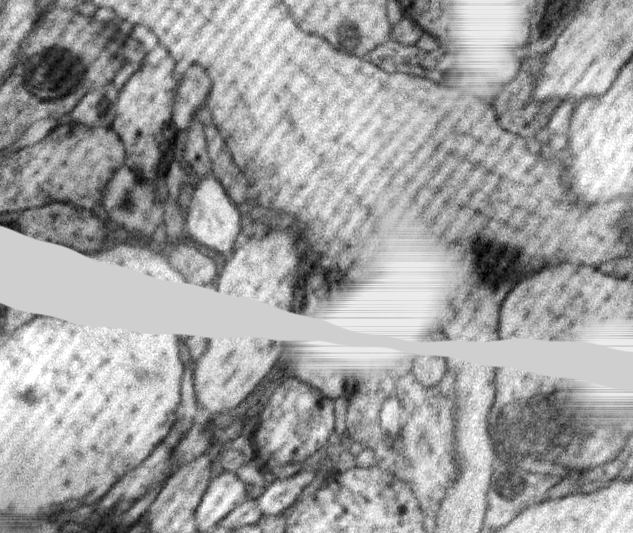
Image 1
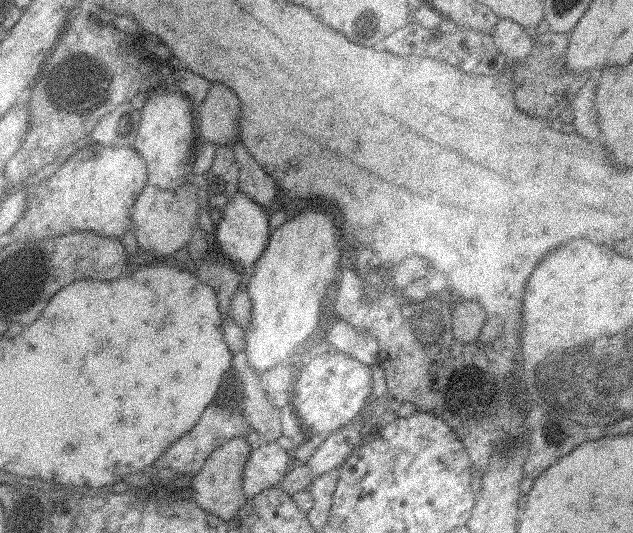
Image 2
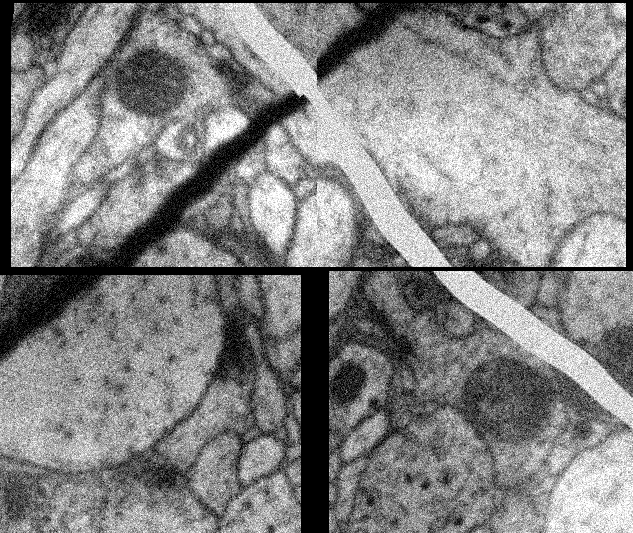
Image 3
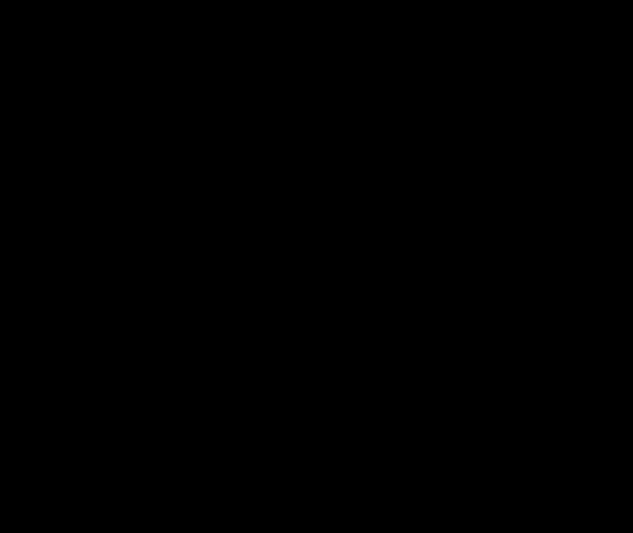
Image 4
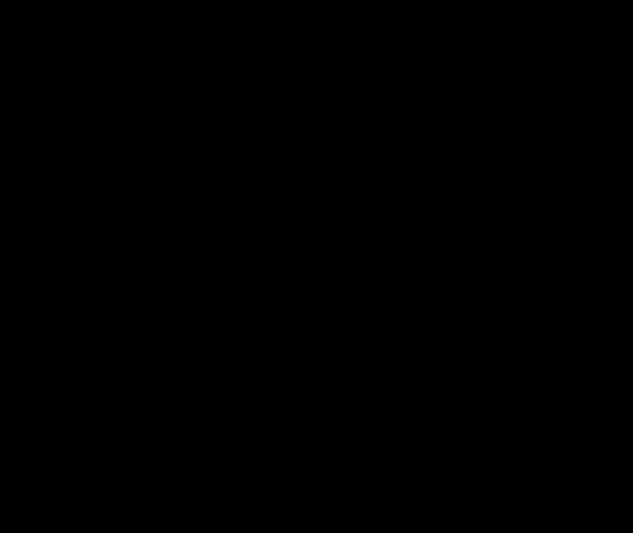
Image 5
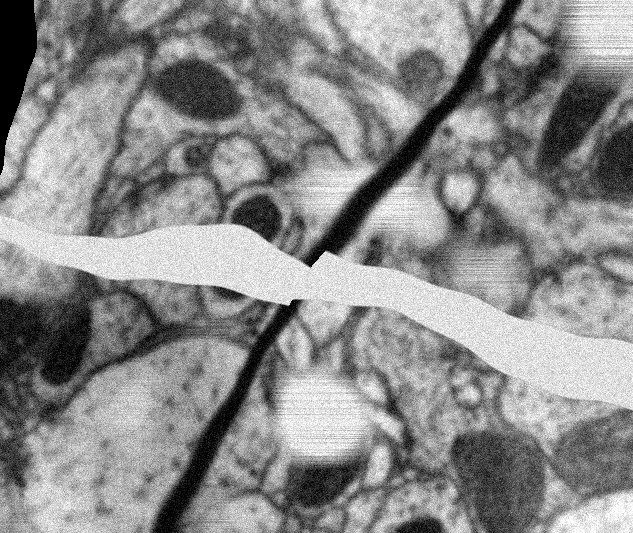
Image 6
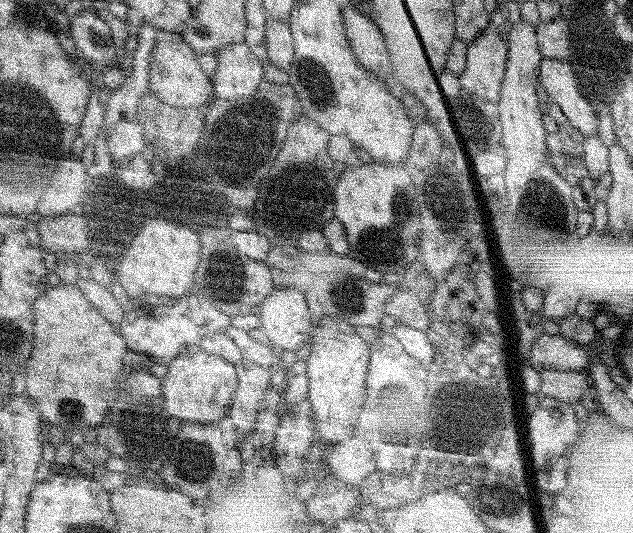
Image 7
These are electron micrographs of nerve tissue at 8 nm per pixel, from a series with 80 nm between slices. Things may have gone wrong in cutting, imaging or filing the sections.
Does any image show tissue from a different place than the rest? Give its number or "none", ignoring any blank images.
7

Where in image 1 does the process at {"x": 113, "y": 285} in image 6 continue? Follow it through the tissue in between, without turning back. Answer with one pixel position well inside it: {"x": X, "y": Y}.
{"x": 71, "y": 167}

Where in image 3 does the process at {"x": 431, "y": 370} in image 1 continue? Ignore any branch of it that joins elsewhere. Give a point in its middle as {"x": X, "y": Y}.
{"x": 522, "y": 284}

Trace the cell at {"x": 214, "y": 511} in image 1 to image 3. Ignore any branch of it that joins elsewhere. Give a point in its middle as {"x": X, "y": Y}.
{"x": 268, "y": 454}

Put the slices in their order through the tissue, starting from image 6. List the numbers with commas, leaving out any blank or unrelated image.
6, 3, 2, 1

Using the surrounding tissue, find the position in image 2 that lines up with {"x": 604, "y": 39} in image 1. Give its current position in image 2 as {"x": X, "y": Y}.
{"x": 618, "y": 22}

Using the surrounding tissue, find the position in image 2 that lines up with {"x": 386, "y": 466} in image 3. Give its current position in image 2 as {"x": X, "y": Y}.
{"x": 369, "y": 469}

